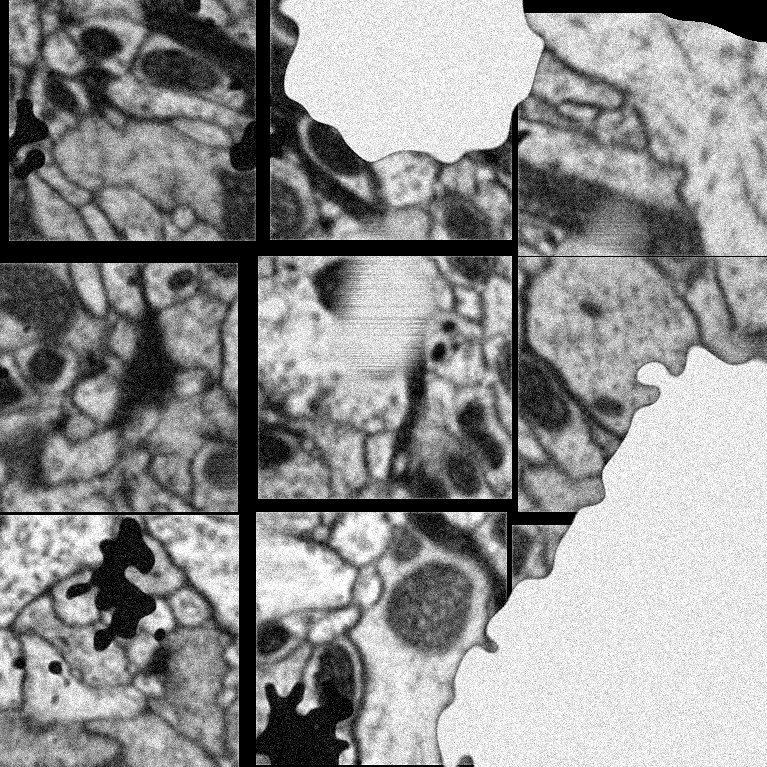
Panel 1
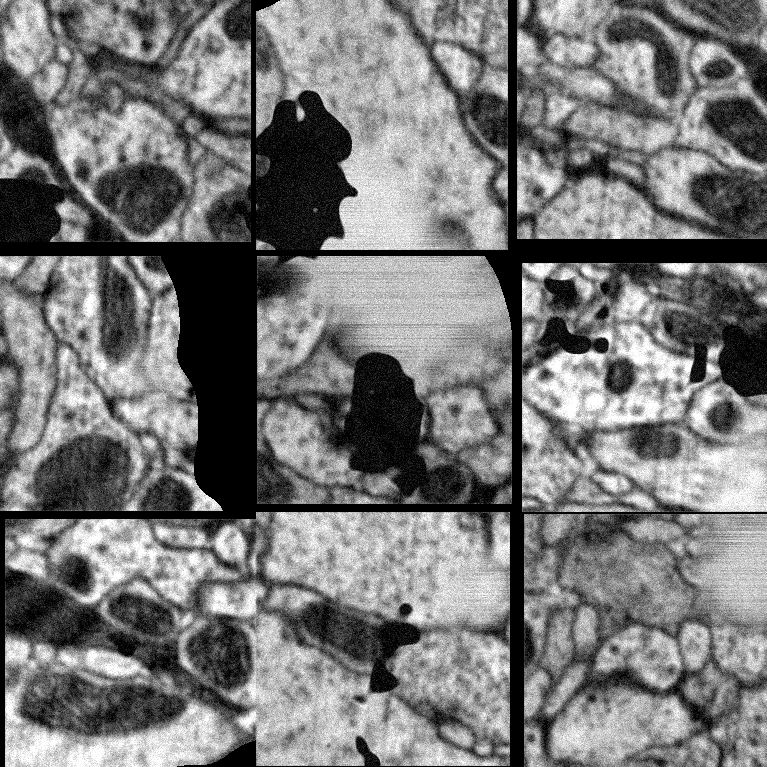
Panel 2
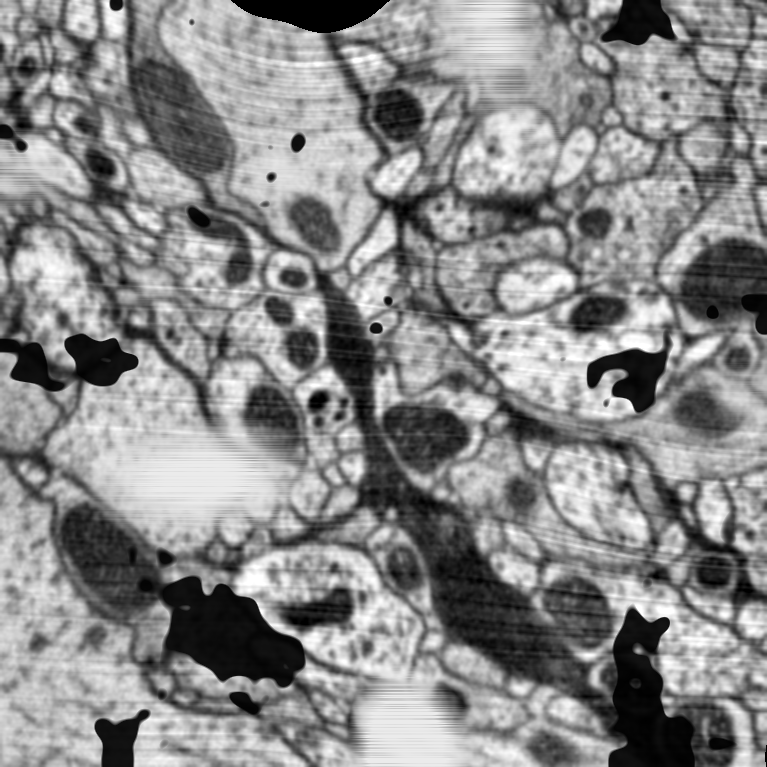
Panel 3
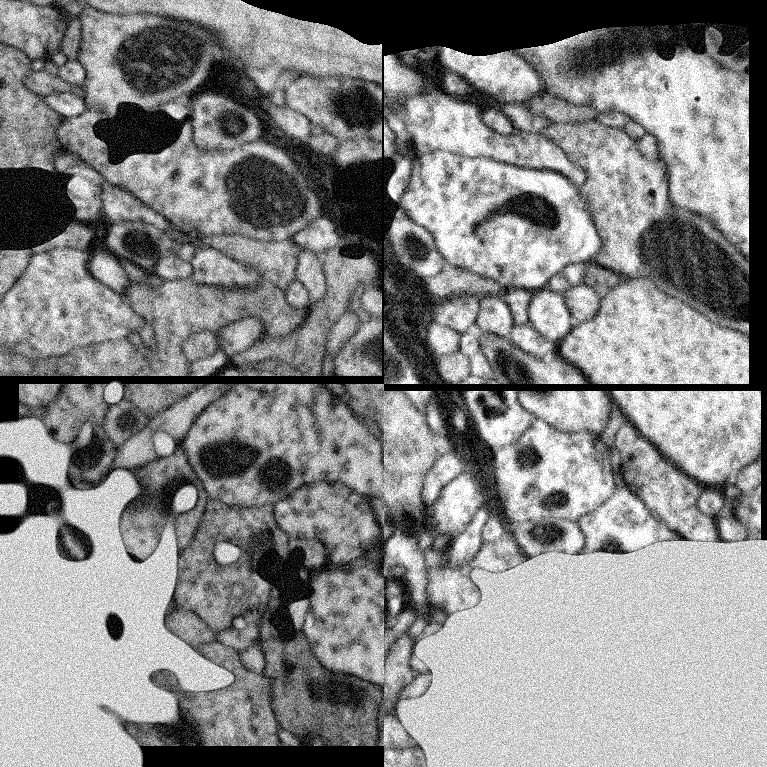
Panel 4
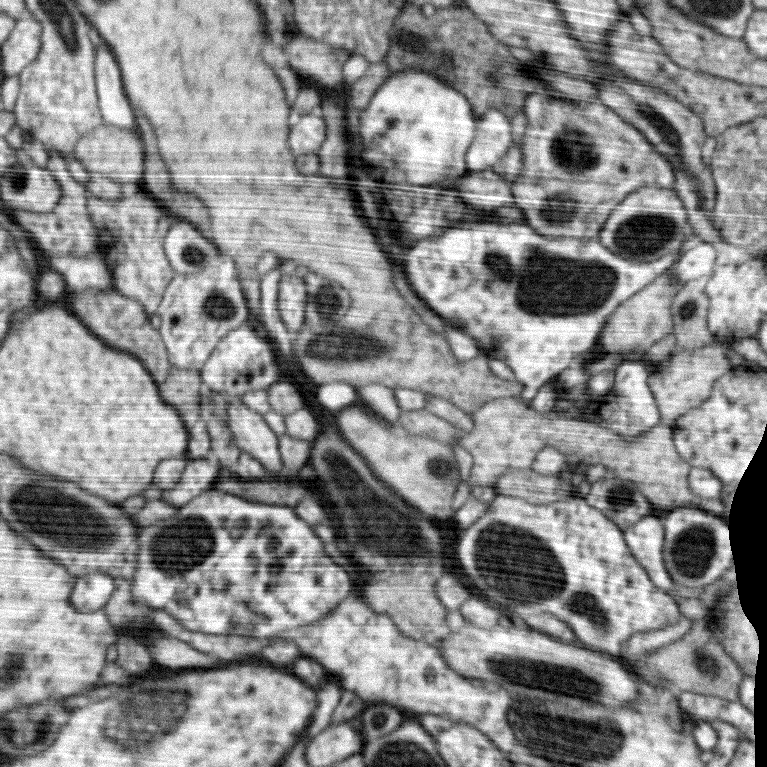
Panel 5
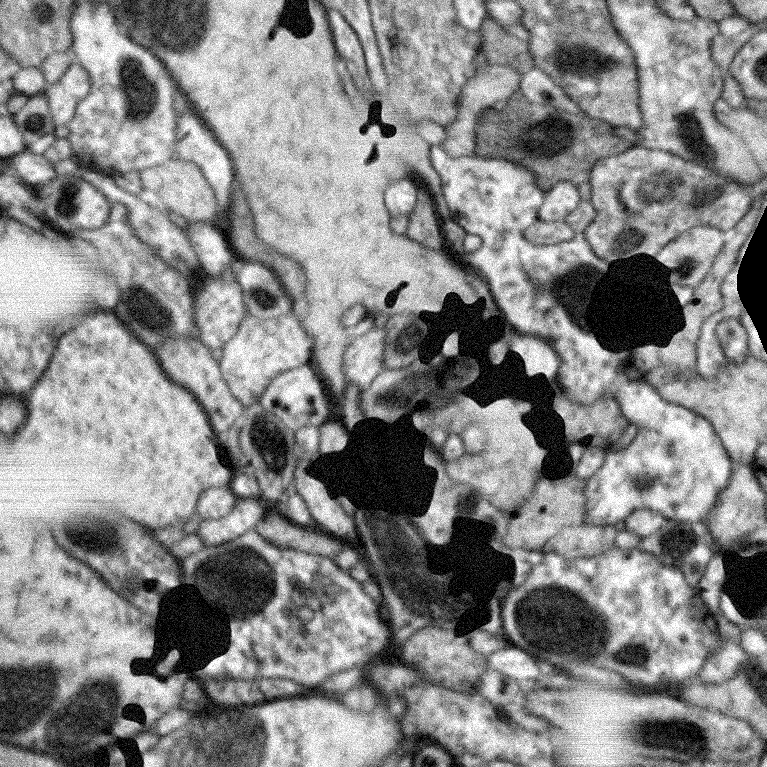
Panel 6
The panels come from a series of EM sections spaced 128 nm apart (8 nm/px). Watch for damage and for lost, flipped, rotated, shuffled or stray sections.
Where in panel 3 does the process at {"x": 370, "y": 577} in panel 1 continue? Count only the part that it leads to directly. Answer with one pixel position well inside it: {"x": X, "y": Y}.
{"x": 384, "y": 236}

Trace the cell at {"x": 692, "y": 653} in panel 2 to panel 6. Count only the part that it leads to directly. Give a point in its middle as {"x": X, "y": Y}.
{"x": 563, "y": 197}

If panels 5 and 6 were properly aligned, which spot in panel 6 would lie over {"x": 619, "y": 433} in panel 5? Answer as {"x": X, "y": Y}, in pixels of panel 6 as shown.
{"x": 677, "y": 469}

